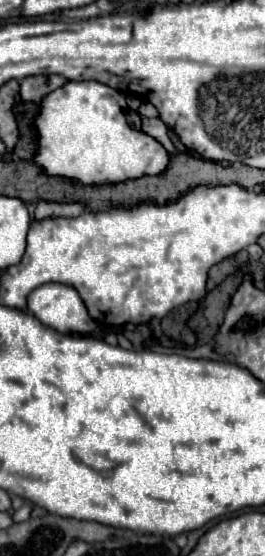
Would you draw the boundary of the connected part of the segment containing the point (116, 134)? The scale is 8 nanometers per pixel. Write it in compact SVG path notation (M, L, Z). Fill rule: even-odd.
M95 80L85 82L67 82L65 86L49 92L39 106L35 116L35 156L33 162L45 170L49 176L61 176L69 182L81 182L89 186L105 186L119 184L127 180L137 180L143 176L163 174L169 166L169 152L163 144L141 130L133 130L125 118L127 102L119 90L105 86Z

